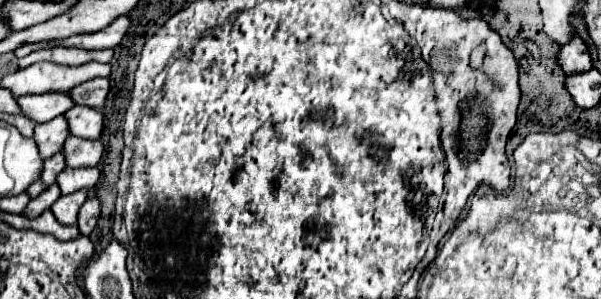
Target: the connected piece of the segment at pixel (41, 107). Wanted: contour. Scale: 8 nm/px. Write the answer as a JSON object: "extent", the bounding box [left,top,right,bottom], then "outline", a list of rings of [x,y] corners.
{"extent":[17,92,75,122],"outline":[[[43,92],[43,94],[25,94],[17,98],[23,114],[33,122],[49,122],[51,118],[65,114],[75,102],[67,92]]]}

